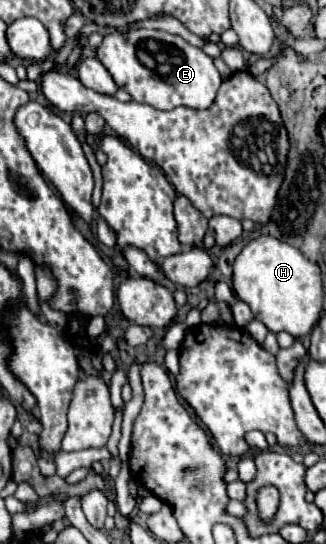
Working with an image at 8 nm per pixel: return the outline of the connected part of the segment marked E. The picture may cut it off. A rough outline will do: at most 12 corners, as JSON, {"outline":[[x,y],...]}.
{"outline":[[114,30],[96,58],[132,100],[208,108],[208,54],[164,30]]}

